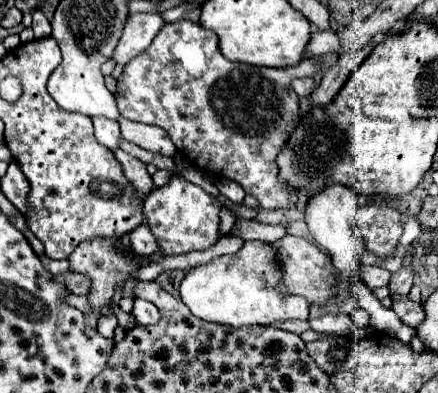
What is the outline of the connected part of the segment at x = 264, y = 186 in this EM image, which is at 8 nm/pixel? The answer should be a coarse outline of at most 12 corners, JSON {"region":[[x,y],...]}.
{"region":[[192,21],[164,25],[118,77],[126,119],[264,209],[298,201],[276,155],[290,81]]}

